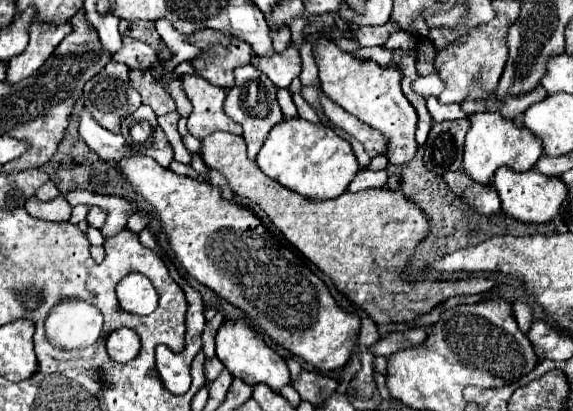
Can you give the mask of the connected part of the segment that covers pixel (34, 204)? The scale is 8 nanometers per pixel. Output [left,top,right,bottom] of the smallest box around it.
[25,197,71,222]

